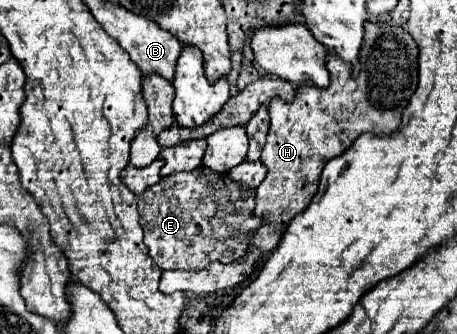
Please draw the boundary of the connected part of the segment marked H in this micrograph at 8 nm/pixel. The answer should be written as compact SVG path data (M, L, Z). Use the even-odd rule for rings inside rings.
M368 20L364 30L366 34L360 50L358 78L350 74L350 64L346 64L340 56L328 52L328 88L300 84L292 102L284 102L280 98L270 100L270 132L260 156L260 162L268 168L268 174L256 188L254 210L254 214L262 218L262 226L258 228L258 232L254 232L246 256L234 264L212 262L208 268L196 272L162 272L158 286L160 292L212 294L230 286L238 286L254 272L256 264L278 246L292 216L306 210L318 190L320 174L328 160L340 156L364 132L392 134L398 128L408 98L416 90L414 80L418 84L418 46L402 26L392 26L384 20Z

